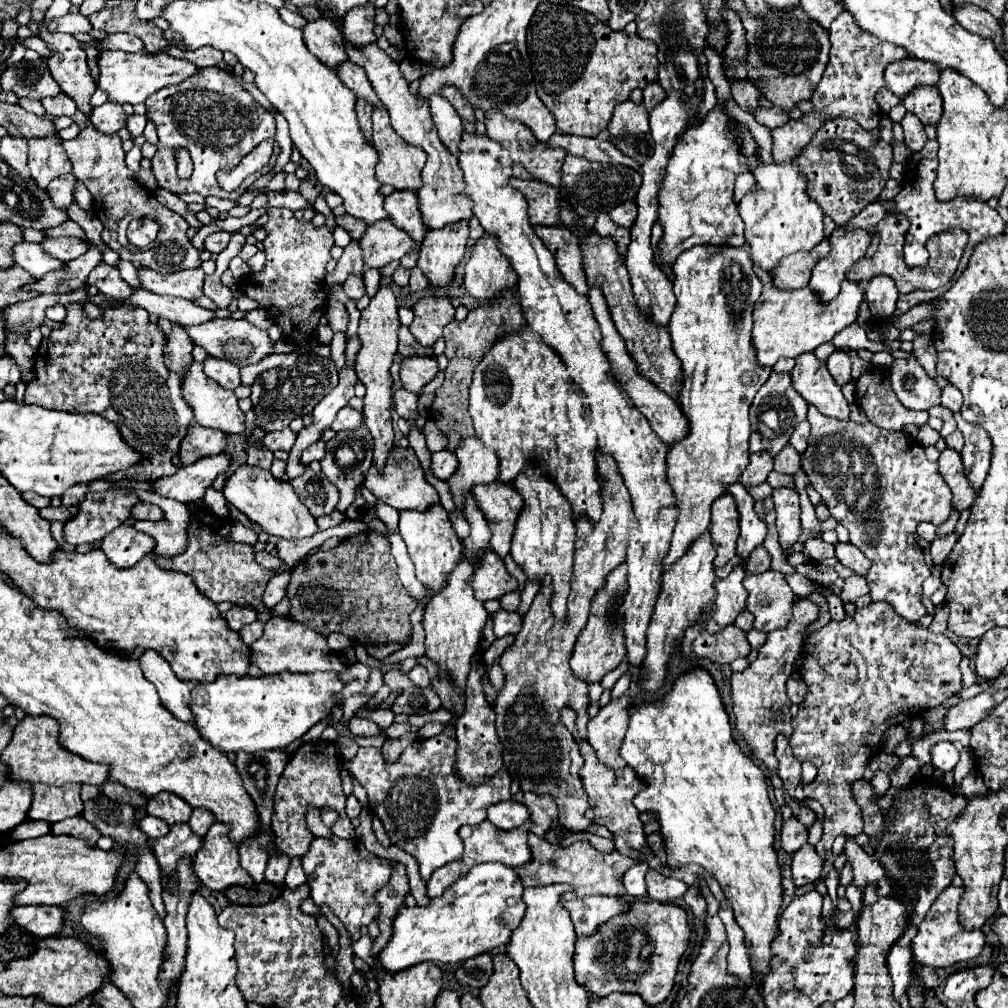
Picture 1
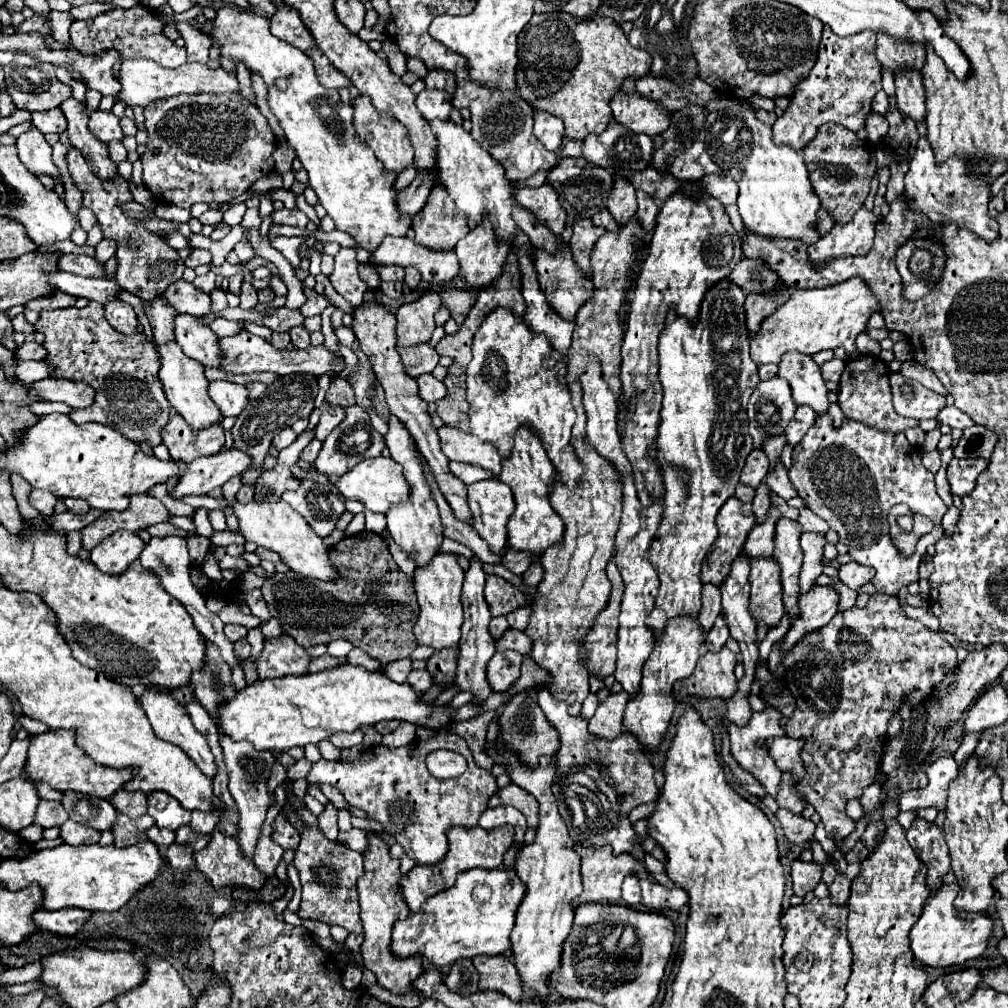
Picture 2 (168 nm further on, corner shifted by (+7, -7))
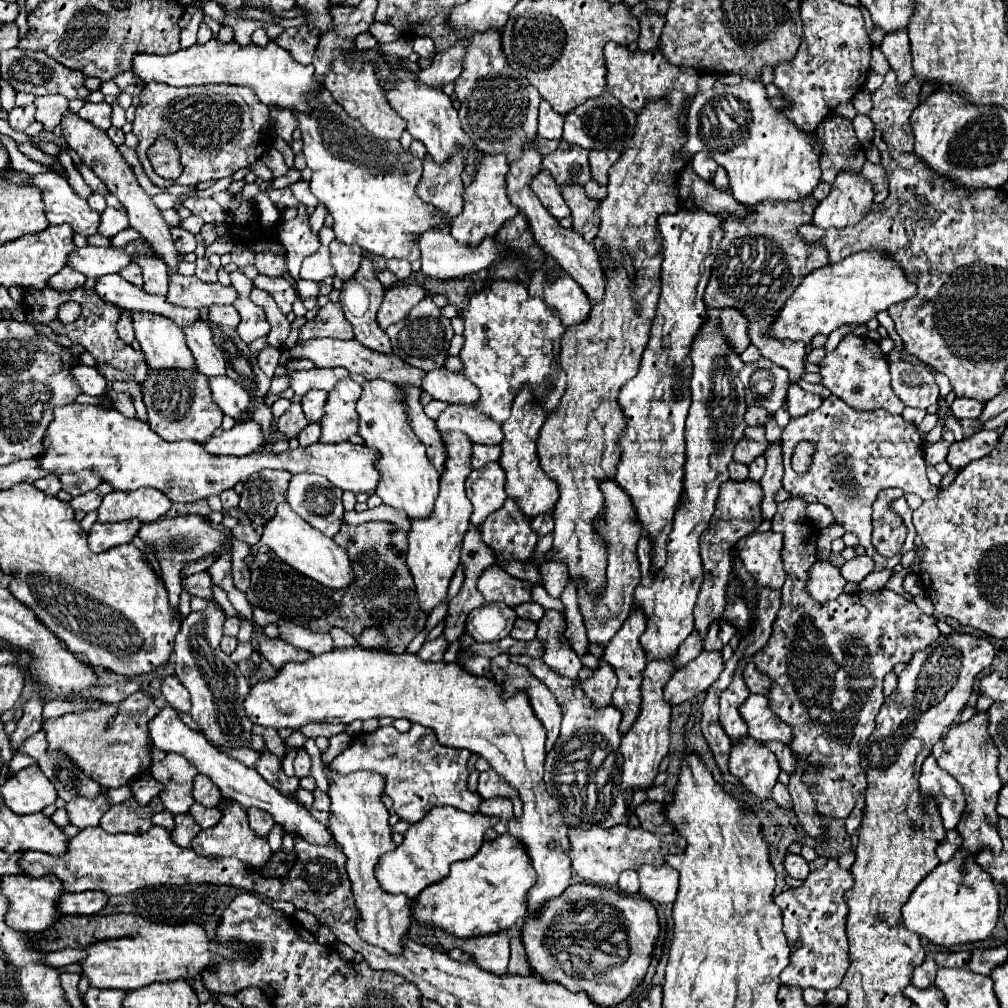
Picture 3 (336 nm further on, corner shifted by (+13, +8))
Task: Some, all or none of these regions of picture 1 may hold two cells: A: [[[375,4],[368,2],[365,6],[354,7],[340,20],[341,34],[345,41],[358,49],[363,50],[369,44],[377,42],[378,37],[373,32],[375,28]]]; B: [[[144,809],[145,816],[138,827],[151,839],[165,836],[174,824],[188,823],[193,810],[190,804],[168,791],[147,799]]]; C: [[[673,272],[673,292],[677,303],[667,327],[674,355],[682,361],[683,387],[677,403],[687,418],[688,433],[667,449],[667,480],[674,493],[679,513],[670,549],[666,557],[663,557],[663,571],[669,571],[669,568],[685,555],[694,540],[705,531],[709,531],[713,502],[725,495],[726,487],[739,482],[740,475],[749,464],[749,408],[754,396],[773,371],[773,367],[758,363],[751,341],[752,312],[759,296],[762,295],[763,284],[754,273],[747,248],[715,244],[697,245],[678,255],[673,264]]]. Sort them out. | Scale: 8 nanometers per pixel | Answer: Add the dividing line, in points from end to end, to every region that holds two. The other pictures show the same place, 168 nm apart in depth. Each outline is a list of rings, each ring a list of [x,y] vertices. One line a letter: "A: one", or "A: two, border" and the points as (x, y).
A: one
B: two, border (145, 813), (163, 819), (170, 826)
C: one

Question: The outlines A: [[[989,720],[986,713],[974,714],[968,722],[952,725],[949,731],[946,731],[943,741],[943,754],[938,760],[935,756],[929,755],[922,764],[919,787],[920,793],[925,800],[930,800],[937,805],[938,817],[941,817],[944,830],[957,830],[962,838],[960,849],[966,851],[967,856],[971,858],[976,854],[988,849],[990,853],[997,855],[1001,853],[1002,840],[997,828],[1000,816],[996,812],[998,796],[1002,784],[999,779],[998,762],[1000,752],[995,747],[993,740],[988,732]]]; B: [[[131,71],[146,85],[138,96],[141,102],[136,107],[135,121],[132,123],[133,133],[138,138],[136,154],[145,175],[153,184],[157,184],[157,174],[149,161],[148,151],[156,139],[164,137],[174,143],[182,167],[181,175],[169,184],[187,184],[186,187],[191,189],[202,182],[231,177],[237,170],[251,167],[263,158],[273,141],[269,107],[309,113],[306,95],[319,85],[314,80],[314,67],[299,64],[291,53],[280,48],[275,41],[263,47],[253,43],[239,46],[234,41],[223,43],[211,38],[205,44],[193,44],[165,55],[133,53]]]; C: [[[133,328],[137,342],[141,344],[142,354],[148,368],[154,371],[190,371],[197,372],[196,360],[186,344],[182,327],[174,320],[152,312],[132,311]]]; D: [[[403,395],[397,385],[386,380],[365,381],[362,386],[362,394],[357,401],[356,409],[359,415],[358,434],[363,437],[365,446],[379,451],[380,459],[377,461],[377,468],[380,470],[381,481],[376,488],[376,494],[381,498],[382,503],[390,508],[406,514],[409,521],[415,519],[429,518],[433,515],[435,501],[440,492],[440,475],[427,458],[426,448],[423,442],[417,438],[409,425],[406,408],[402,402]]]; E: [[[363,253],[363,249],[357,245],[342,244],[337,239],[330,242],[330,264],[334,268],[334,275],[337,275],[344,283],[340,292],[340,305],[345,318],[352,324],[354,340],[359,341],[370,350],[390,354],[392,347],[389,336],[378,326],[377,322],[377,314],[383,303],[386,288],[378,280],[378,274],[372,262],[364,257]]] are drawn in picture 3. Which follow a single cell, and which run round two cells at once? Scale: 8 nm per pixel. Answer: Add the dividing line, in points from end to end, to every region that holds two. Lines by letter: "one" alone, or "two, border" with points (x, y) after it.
A: two, border (937, 760), (936, 763), (959, 784), (964, 795), (964, 807), (955, 828)
B: two, border (146, 85), (149, 82), (163, 82), (175, 86), (209, 82), (245, 85), (268, 107)
C: one
D: one
E: two, border (364, 257), (352, 277), (344, 283)

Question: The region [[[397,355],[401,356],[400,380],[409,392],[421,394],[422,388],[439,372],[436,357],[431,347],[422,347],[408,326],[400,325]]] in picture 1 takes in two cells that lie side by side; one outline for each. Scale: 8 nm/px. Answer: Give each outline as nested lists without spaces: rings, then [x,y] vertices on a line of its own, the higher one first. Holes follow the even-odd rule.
[[[400,325],[398,334],[399,346],[397,355],[401,357],[412,355],[433,355],[433,349],[431,347],[422,347],[414,335],[411,334],[408,326]]]
[[[434,355],[406,356],[401,361],[399,375],[403,388],[419,395],[422,388],[439,372]]]

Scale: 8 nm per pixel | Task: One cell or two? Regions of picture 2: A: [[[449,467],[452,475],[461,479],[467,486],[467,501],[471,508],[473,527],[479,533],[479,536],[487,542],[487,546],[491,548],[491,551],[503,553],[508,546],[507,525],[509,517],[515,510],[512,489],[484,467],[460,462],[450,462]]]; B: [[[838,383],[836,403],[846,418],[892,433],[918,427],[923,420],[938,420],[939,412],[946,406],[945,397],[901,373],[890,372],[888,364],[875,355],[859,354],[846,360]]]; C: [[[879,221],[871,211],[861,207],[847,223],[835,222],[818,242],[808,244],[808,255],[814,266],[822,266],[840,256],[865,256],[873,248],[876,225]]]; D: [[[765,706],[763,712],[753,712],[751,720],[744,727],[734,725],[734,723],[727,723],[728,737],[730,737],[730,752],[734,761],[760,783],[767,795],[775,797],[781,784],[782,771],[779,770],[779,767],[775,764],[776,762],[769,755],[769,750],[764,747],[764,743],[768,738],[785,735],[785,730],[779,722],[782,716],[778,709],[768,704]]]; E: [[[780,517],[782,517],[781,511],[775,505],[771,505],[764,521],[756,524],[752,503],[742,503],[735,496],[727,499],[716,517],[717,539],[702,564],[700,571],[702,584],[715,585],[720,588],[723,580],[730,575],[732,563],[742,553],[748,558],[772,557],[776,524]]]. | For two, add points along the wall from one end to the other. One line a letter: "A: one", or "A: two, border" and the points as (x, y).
A: two, border (494, 477), (486, 478), (467, 486)
B: two, border (890, 372), (888, 378), (891, 388), (892, 407), (899, 414), (920, 421)
C: one
D: one
E: two, border (755, 523), (748, 533), (743, 546), (743, 552)

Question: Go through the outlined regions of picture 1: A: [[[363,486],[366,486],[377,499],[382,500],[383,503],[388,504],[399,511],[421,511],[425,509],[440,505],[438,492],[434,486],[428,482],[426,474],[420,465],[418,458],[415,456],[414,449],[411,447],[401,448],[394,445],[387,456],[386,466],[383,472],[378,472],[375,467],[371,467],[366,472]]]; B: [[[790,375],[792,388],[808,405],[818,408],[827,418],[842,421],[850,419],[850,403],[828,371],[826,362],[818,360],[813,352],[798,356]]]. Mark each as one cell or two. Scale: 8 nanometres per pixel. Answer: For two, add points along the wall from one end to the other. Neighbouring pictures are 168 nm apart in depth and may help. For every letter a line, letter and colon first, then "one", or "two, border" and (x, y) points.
A: one
B: one

